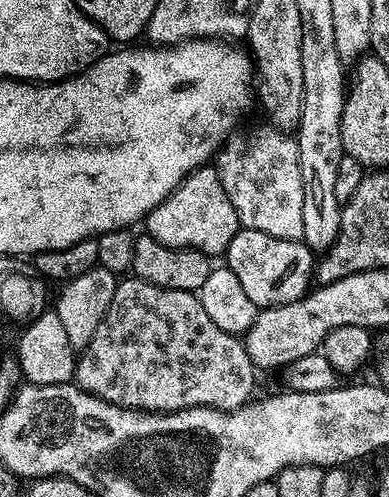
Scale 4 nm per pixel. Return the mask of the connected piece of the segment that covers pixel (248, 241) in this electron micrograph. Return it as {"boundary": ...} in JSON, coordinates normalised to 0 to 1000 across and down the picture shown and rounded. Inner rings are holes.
{"boundary":[[[638,461],[612,463],[584,507],[584,533],[614,557],[625,590],[666,622],[715,618],[761,602],[776,602],[810,561],[810,513],[781,487],[720,481],[686,469]],[[797,567],[797,569],[794,569]]]}

